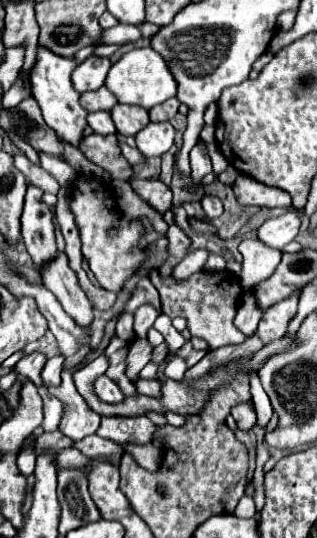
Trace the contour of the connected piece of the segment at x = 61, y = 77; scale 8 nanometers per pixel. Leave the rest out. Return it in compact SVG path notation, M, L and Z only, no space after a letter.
M37 47L37 63L33 65L33 71L29 71L29 83L31 83L31 95L37 99L45 123L57 131L57 135L71 143L77 145L81 141L81 133L87 127L87 111L79 105L79 93L71 85L71 73L77 67L77 63L69 57L55 55L53 51L47 51L47 47Z

